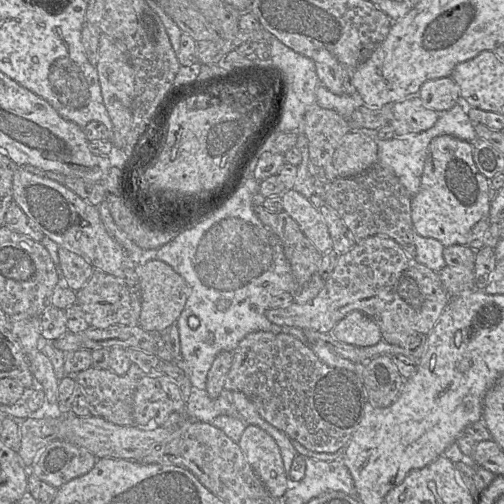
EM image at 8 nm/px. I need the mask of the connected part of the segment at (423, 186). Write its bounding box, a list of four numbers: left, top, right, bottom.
[411,135,490,247]

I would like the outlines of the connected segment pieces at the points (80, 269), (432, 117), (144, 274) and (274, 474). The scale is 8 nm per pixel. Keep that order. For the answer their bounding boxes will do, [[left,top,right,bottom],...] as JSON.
[[58,248,94,291],[389,95,439,136],[134,260,189,332],[238,425,291,499]]

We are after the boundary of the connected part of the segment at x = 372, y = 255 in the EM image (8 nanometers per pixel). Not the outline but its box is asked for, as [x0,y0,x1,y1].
[267,235,450,346]

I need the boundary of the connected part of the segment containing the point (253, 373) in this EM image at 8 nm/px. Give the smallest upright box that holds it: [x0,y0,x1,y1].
[224,331,367,453]

